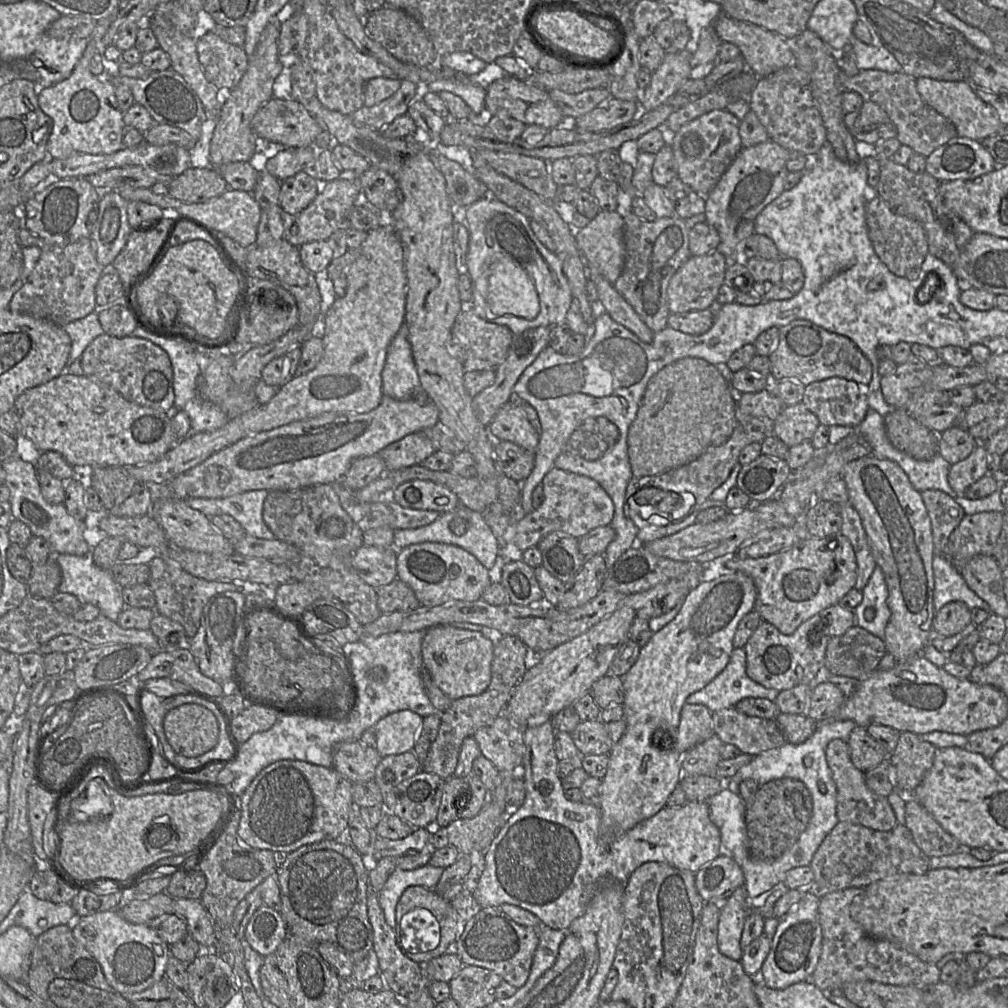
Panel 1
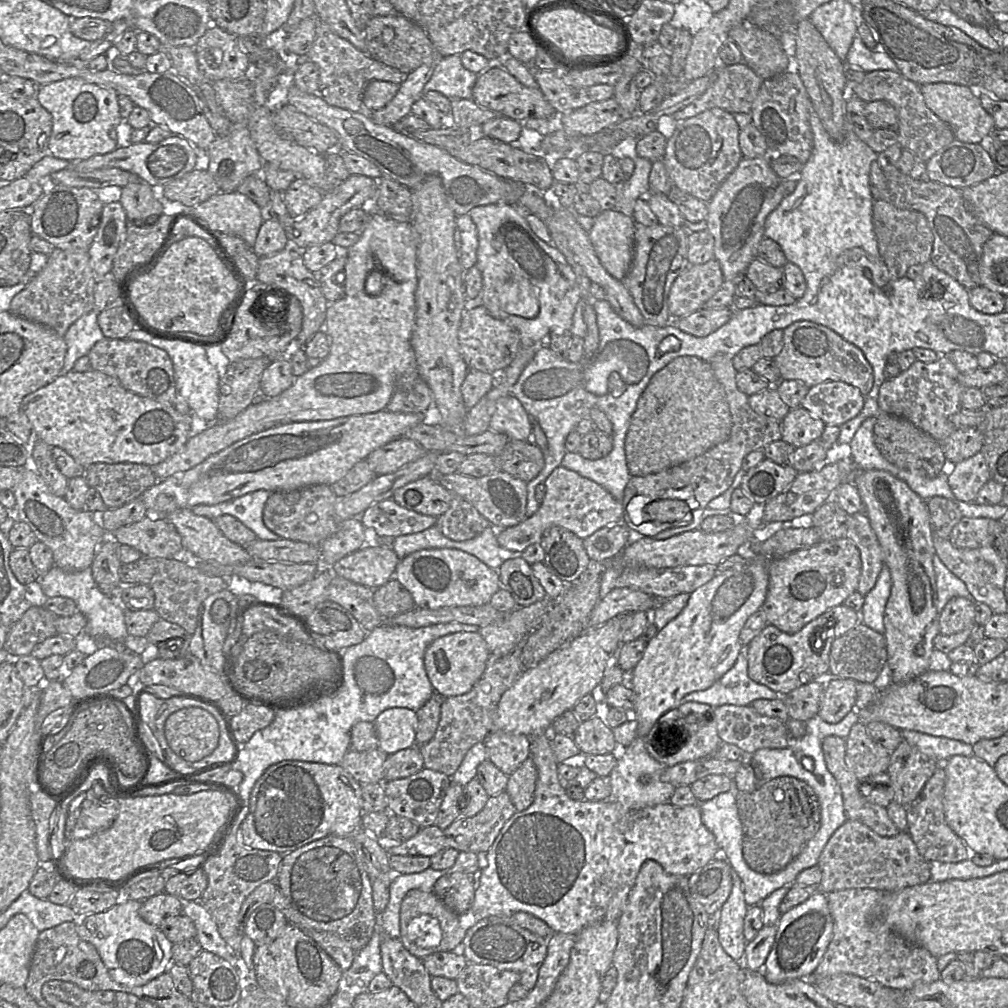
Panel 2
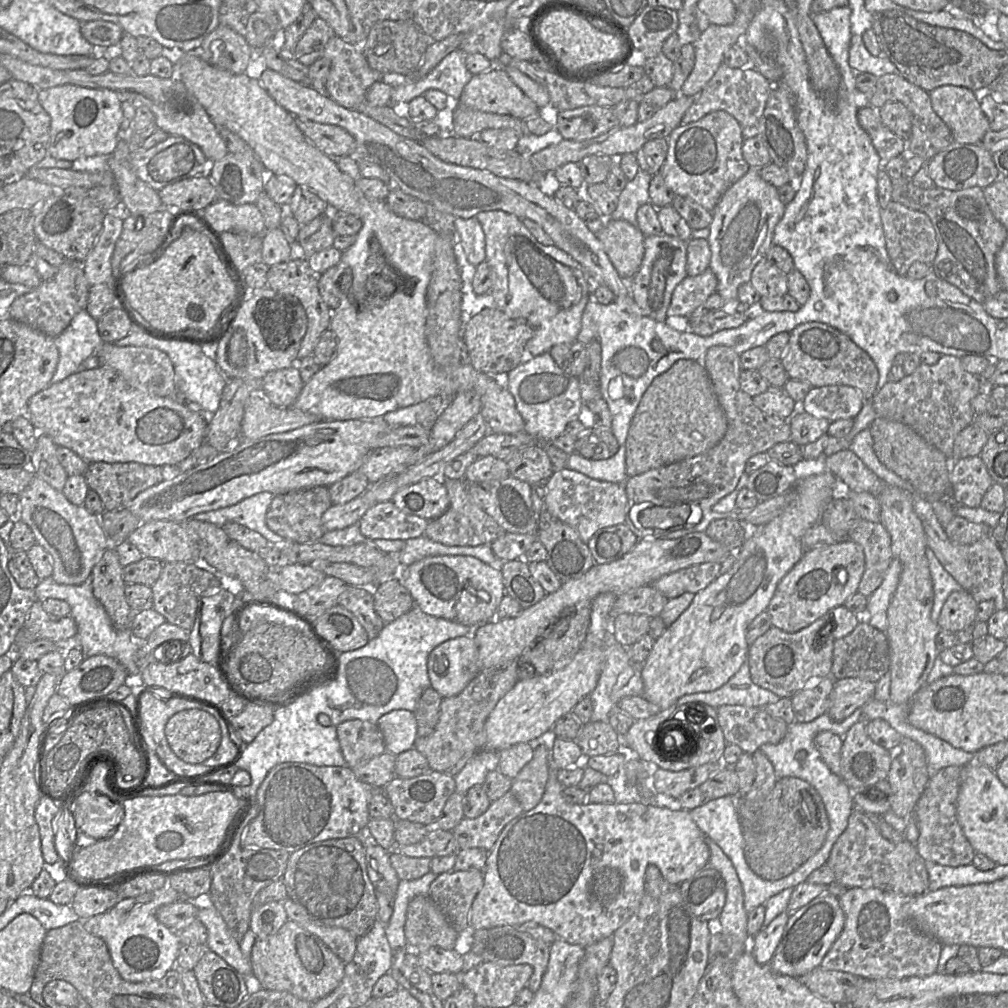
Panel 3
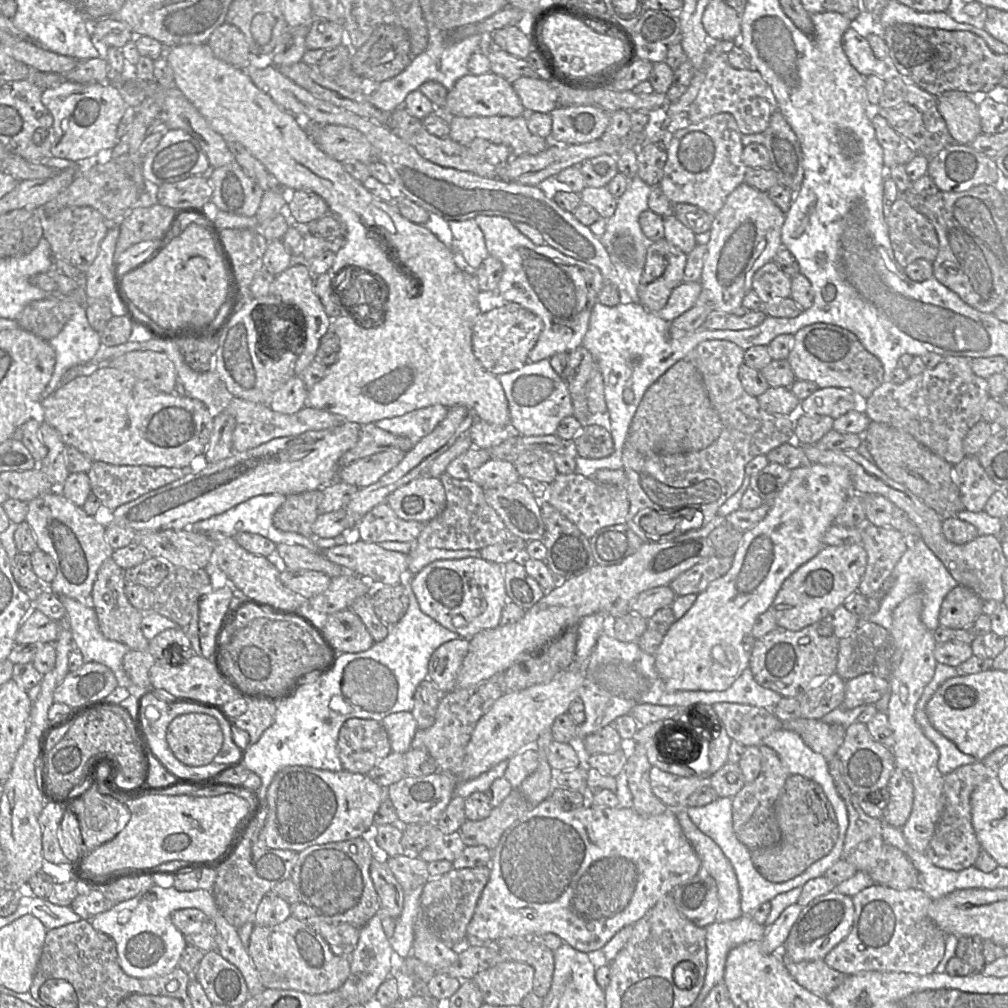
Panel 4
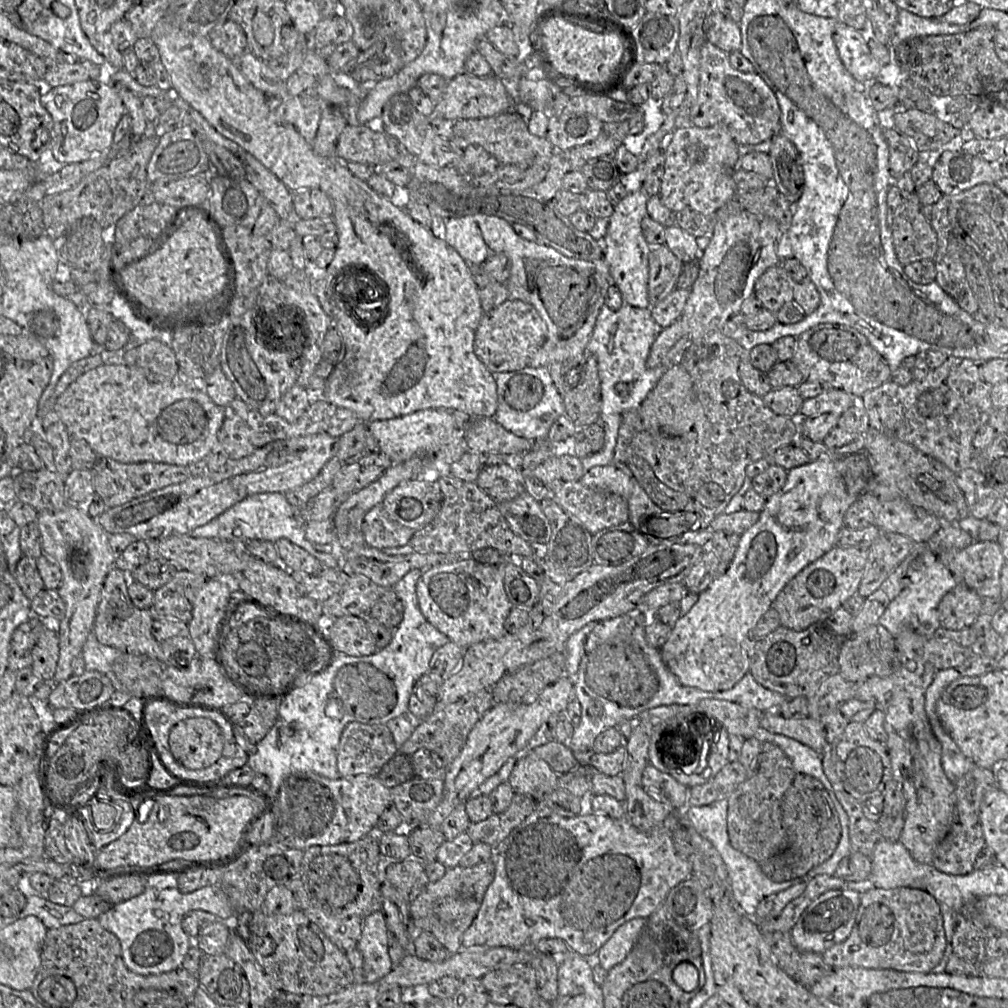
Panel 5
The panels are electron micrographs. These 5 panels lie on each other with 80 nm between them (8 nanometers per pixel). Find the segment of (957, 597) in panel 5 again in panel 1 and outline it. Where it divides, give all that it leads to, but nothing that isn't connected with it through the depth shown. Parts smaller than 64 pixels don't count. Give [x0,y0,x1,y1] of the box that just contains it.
[933,602,971,637]

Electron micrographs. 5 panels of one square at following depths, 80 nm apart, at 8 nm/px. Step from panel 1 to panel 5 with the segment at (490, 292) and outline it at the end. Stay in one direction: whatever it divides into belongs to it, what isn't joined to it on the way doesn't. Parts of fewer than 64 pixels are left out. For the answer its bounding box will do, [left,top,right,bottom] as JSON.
[474,214,614,368]

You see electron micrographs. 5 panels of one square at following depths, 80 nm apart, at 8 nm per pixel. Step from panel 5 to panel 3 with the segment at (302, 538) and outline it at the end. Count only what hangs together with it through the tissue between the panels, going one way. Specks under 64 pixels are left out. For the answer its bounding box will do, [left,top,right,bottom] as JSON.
[193,492,286,543]

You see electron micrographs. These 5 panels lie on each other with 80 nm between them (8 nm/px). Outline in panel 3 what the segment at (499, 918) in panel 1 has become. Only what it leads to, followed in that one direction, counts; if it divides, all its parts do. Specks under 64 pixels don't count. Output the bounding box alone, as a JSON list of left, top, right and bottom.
[472,926,550,993]

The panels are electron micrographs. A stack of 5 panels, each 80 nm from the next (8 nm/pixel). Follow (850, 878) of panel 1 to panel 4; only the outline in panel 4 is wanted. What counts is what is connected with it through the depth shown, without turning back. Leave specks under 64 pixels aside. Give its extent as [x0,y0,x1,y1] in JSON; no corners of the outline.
[828,755,918,891]

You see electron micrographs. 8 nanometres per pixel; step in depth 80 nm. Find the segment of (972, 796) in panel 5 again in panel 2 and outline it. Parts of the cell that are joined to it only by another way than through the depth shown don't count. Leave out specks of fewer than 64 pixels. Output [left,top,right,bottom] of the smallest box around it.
[907,767,971,863]

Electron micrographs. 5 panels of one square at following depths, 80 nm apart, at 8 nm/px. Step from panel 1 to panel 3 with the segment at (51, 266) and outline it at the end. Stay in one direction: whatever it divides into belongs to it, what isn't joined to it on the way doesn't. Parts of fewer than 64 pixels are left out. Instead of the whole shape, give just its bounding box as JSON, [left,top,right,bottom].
[9,260,90,338]

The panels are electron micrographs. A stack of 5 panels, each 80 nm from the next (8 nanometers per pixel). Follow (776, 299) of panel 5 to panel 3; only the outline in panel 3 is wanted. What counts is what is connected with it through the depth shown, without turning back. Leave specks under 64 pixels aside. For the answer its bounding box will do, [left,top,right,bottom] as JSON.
[749,259,788,297]

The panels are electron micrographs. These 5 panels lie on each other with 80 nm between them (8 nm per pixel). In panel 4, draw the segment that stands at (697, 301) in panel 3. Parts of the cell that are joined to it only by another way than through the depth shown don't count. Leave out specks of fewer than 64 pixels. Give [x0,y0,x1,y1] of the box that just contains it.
[657,281,701,323]

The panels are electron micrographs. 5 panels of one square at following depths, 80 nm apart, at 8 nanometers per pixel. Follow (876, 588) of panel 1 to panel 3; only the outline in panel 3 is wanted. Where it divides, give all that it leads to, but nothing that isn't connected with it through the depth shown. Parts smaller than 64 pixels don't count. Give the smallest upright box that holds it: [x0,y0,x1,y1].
[860,558,901,633]

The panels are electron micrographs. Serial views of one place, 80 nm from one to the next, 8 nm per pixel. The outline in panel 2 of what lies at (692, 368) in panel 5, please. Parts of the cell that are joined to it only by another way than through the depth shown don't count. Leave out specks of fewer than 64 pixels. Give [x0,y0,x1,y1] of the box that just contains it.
[622,354,782,537]

